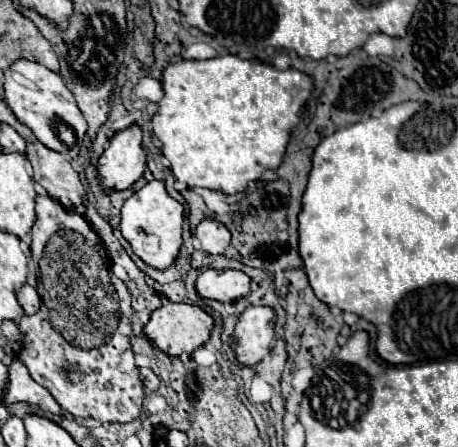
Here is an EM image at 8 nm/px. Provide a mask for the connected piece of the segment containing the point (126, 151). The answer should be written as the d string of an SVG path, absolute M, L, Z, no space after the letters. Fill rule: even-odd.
M132 124L116 132L110 146L100 156L98 174L102 178L102 188L106 192L126 190L136 180L142 178L146 170L146 148L142 146L142 128Z

